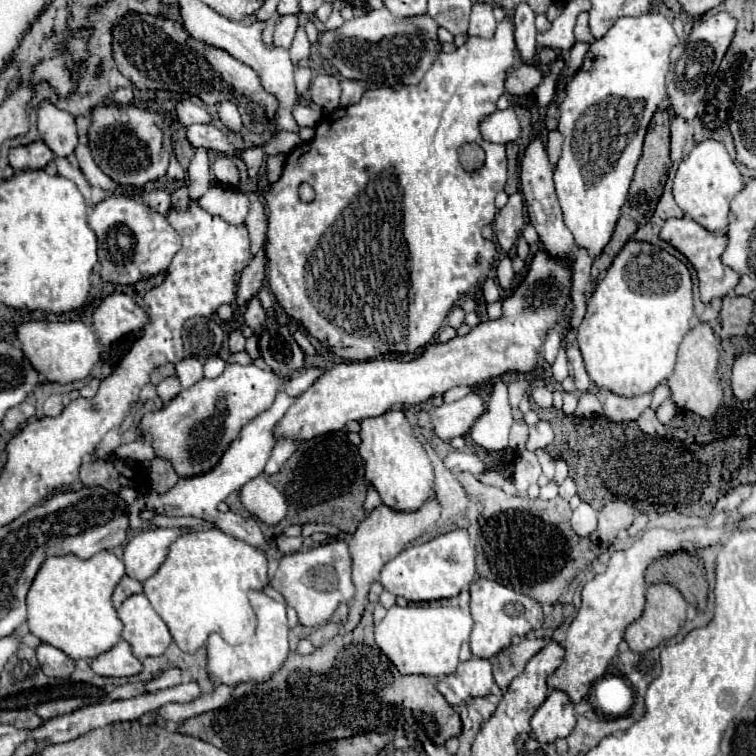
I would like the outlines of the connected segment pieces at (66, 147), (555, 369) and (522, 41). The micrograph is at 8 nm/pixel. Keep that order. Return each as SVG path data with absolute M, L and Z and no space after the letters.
M50 101L38 105L38 131L42 141L58 157L70 157L78 145L74 117L54 107Z
M560 347L560 353L558 353L558 359L552 363L552 377L556 381L562 381L568 377L568 369L566 369L566 351L564 347Z
M524 3L518 5L514 11L514 37L522 61L526 65L532 65L536 57L536 27L534 27L534 13Z

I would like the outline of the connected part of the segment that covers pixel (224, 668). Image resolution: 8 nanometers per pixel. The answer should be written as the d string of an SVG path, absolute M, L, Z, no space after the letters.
M250 591L250 603L254 605L258 625L256 637L248 645L224 645L224 639L218 633L212 633L206 641L208 647L208 671L210 677L218 683L238 685L246 681L266 681L270 679L288 657L288 621L286 605L270 599L264 591Z

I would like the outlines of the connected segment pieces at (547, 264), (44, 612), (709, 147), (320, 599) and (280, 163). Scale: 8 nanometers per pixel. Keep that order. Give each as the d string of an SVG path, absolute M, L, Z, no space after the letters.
M538 249L516 291L502 301L504 315L500 319L480 323L468 335L454 337L448 343L428 345L420 357L410 361L368 359L340 363L328 369L288 409L276 427L276 435L306 441L330 431L340 431L348 421L378 417L398 405L424 403L434 395L444 395L454 385L474 387L510 371L530 373L538 363L546 331L556 327L564 315L570 287L568 265L548 257L544 249Z
M102 551L88 559L74 557L74 553L60 555L60 557L58 555L46 557L46 561L40 565L40 569L34 577L34 583L28 591L28 597L26 597L30 633L40 637L44 643L58 647L72 659L90 661L90 659L98 657L100 653L108 651L110 647L114 647L120 641L120 635L122 635L122 623L112 605L112 591L122 577L124 577L124 563L112 551Z
M708 139L698 143L692 149L692 153L678 165L674 177L674 199L680 205L680 209L684 209L684 213L690 215L696 223L700 223L712 233L722 235L728 229L730 201L742 187L744 187L744 179L734 159L728 155L724 143L716 139Z
M330 539L306 553L284 555L278 563L272 587L282 593L286 603L298 613L298 619L306 627L326 623L336 611L338 603L348 603L354 597L354 585L350 579L350 553L344 539Z
M277 154L267 156L266 159L266 179L268 183L276 183L280 179L284 170L287 154Z

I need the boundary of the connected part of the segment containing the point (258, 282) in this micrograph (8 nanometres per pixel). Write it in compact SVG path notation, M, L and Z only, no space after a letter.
M268 241L262 243L260 251L254 255L250 265L240 275L238 297L236 297L238 305L244 305L264 285L264 271L266 271L266 263L268 263L268 259L266 259L266 245L268 245Z

